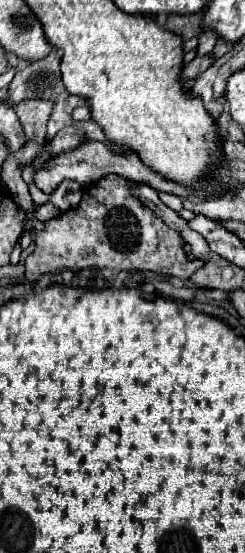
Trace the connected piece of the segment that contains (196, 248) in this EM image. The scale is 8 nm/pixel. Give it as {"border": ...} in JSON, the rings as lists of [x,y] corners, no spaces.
{"border":[[[183,227],[183,229],[179,229],[179,233],[191,245],[191,251],[193,251],[195,259],[201,259],[201,261],[209,261],[211,259],[211,249],[209,249],[207,241],[203,239],[203,235],[193,231],[191,227]]]}

